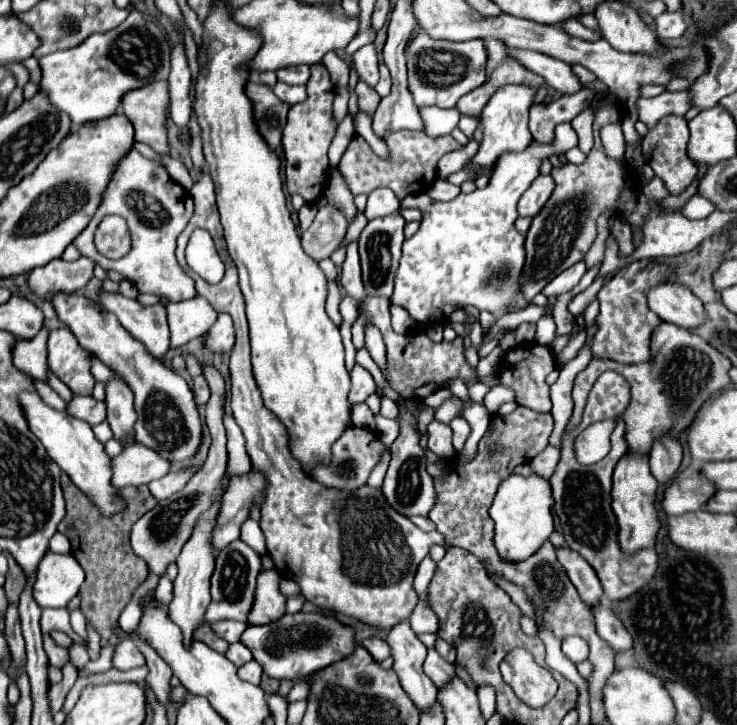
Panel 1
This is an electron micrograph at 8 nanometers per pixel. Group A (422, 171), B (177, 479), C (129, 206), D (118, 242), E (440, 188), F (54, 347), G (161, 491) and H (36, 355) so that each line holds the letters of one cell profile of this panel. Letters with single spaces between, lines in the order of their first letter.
A
B G
C
D
E
F
H

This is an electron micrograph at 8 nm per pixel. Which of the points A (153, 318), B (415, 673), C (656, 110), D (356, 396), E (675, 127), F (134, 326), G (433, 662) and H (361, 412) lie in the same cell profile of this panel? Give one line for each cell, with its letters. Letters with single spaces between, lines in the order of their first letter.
A F
B
C
D
E
G
H

